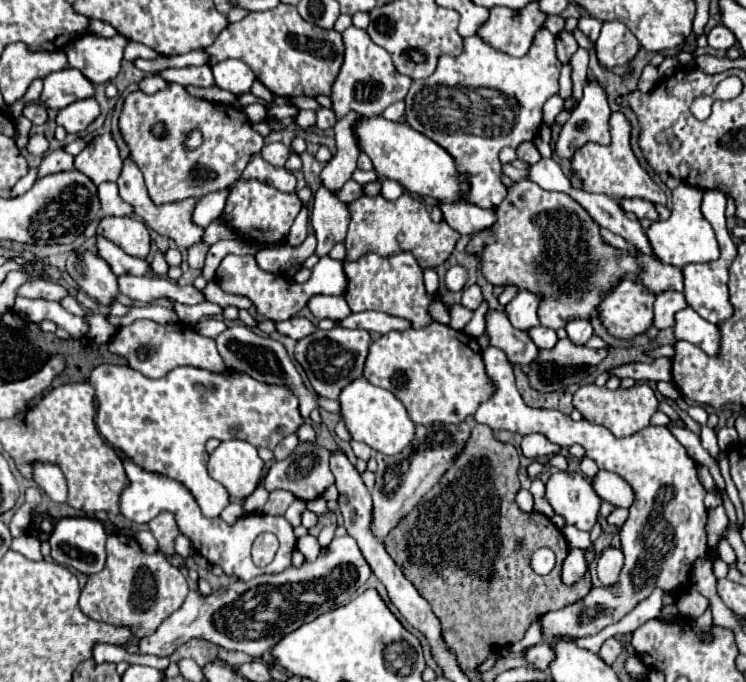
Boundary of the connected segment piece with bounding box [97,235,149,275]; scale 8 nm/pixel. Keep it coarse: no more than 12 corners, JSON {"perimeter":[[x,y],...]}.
{"perimeter":[[97,235],[97,255],[115,275],[145,275],[149,263]]}

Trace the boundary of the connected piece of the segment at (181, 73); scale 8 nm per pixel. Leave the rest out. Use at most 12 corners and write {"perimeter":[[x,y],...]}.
{"perimeter":[[209,65],[165,69],[159,73],[169,83],[213,87]]}

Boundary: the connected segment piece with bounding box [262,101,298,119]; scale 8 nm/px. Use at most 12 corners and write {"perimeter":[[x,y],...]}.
{"perimeter":[[262,101],[268,113],[278,119],[297,114],[297,107],[291,103],[273,105],[271,110]]}

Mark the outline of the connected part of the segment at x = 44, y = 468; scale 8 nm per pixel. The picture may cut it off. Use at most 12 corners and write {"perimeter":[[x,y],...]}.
{"perimeter":[[35,465],[35,483],[55,503],[67,503],[57,465]]}

